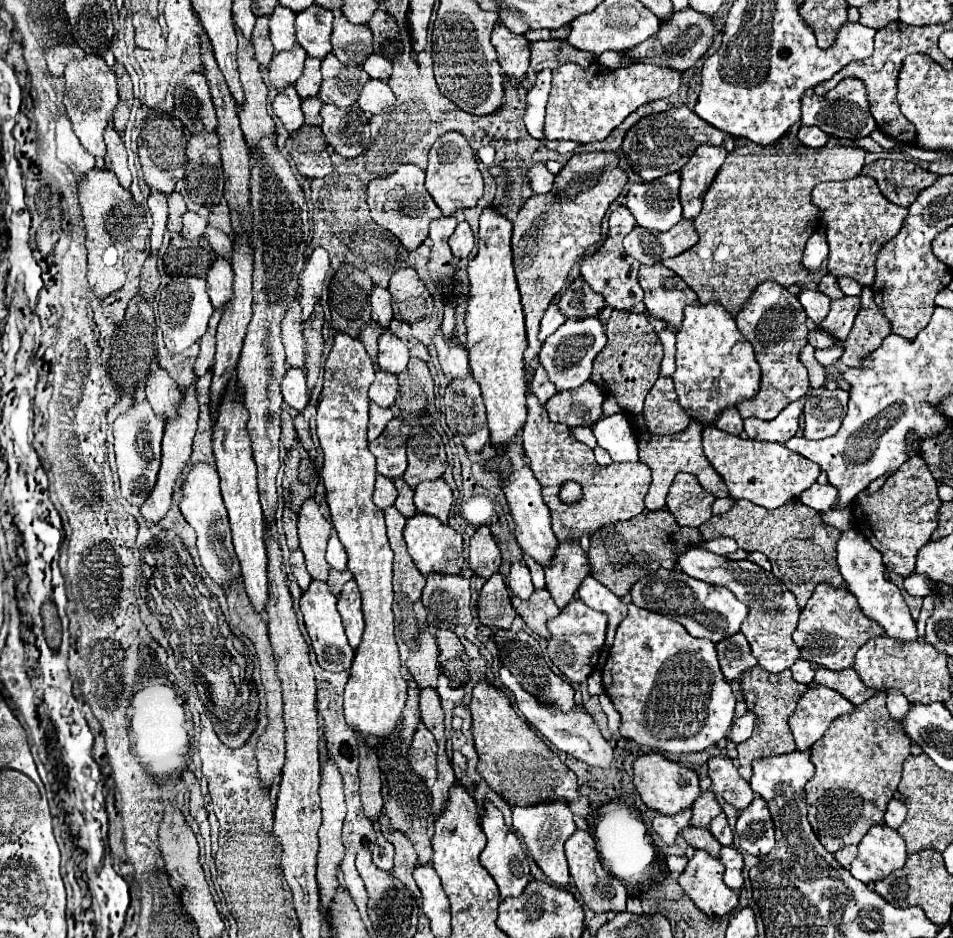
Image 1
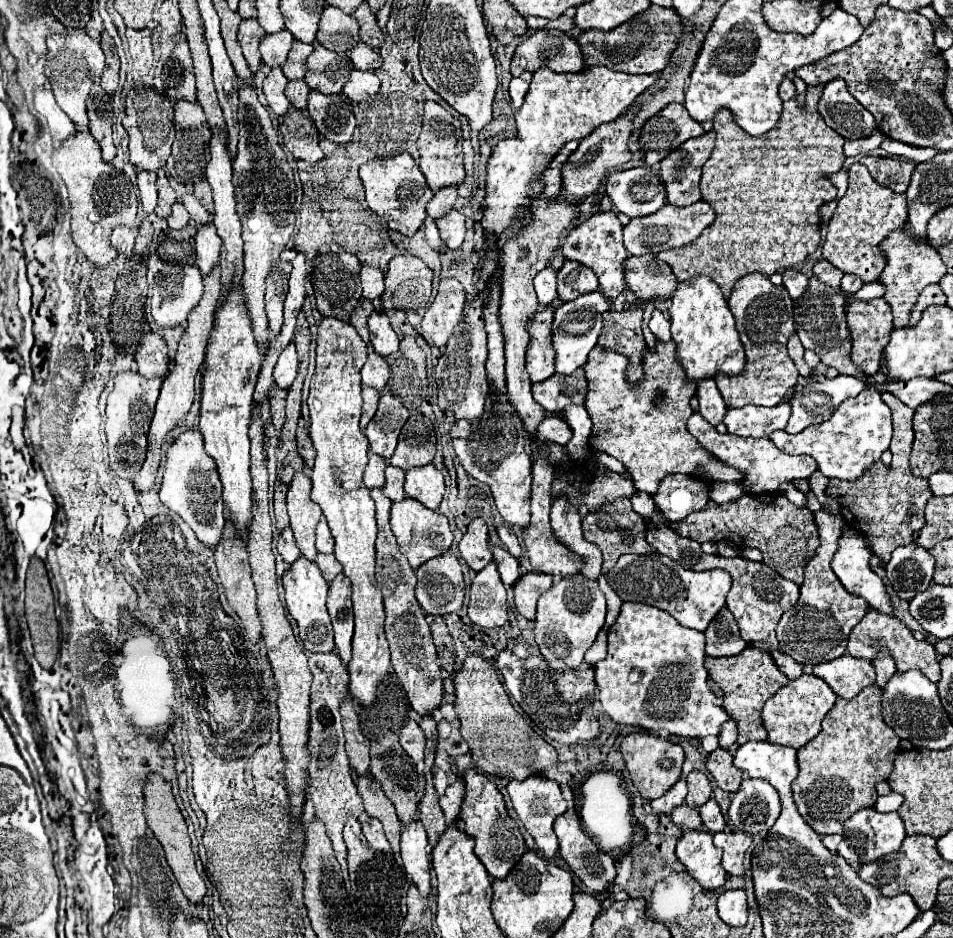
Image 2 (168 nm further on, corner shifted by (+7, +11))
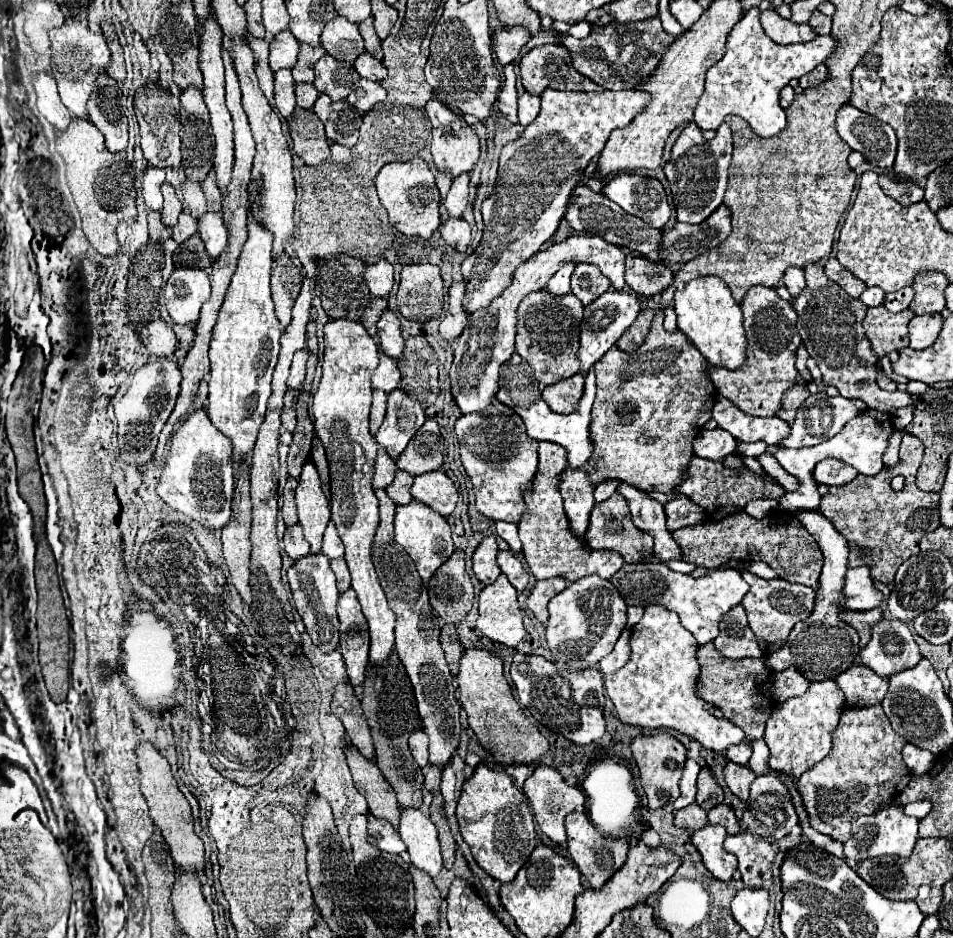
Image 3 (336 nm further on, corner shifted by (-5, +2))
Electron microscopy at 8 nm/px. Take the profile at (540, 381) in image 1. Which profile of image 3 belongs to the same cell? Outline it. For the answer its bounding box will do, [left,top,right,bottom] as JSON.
[516,291,584,385]

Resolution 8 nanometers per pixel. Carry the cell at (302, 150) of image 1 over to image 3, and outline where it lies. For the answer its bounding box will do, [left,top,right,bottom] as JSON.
[288,107,330,165]

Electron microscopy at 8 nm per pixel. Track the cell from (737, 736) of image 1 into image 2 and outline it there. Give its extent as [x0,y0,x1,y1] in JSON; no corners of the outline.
[718,720,738,750]

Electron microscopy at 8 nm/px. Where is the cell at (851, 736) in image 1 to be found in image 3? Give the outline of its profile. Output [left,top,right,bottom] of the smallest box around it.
[798,703,912,843]

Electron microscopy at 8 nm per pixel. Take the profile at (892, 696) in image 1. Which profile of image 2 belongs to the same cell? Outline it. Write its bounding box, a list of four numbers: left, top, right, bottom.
[872,650,896,688]

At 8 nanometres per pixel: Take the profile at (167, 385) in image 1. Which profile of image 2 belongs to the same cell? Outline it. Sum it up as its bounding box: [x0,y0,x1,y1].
[134,332,168,378]

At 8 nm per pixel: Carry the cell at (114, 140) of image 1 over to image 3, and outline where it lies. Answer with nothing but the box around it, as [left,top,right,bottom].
[88,73,128,153]

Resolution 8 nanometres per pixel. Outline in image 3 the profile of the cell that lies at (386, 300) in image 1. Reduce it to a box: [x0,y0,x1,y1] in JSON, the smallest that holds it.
[364,261,394,299]

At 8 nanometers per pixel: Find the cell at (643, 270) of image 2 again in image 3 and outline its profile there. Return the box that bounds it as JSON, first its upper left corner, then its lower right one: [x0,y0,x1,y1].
[626,255,674,297]

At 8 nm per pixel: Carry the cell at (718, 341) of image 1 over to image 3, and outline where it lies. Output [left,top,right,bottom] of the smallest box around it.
[674,277,746,371]

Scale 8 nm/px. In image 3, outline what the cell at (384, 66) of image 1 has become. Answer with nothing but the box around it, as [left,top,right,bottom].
[354,53,388,81]

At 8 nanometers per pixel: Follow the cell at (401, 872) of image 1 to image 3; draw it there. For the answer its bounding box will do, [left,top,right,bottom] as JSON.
[346,745,400,831]

